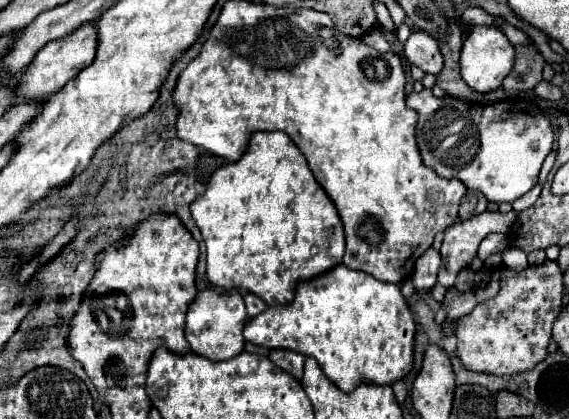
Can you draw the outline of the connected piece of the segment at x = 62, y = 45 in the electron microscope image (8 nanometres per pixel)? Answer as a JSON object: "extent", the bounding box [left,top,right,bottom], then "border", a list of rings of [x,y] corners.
{"extent":[16,22,98,100],"border":[[[94,22],[82,24],[78,30],[74,30],[74,34],[68,34],[60,40],[52,40],[50,44],[46,44],[46,48],[42,48],[42,52],[38,52],[38,56],[26,68],[26,72],[18,80],[16,90],[20,92],[20,96],[24,100],[26,98],[40,98],[42,100],[42,98],[52,96],[66,82],[70,82],[82,68],[86,68],[86,64],[94,62],[96,46],[98,46],[98,28]]]}

